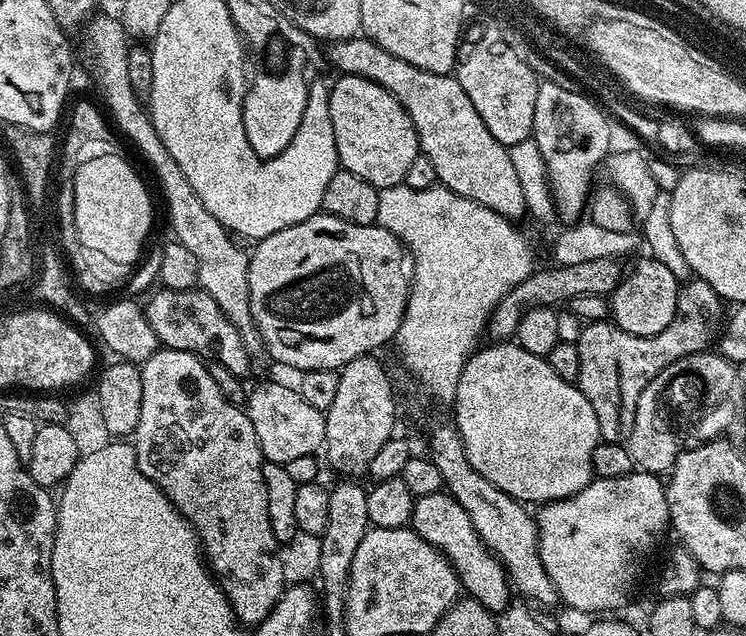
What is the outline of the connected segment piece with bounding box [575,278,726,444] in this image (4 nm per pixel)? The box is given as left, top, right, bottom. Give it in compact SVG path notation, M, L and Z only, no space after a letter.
M695 278L689 281L678 294L678 306L670 326L658 334L635 336L608 320L585 323L581 327L575 343L579 359L576 384L582 394L586 394L586 402L594 407L601 441L624 444L630 430L634 430L634 410L648 383L671 368L674 362L695 352L711 349L717 343L726 316L725 305L706 281Z

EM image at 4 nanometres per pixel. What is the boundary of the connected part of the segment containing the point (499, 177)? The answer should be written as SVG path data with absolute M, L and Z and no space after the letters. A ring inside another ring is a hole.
M363 34L351 36L349 40L331 41L327 48L328 60L337 68L335 70L337 73L366 78L370 82L382 86L390 94L394 94L394 98L398 98L398 102L410 114L410 122L414 122L414 130L420 139L421 153L426 158L430 158L436 179L443 187L454 190L454 194L462 194L462 198L470 198L513 222L519 221L519 216L523 217L527 213L526 198L522 194L518 174L514 171L509 145L498 142L498 138L494 138L494 134L490 134L486 122L482 122L478 110L474 110L470 97L466 95L466 90L462 90L455 75L434 74L430 70L422 70L410 62L402 62L402 58L390 54L390 50L382 50L382 46L378 46L378 42L369 40Z

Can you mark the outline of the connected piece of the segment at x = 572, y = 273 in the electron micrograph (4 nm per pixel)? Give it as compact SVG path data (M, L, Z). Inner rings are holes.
M598 259L579 264L553 265L552 268L535 269L531 275L527 276L518 284L505 298L502 298L498 306L495 307L488 320L486 329L487 335L494 340L511 339L517 330L517 323L521 314L528 308L538 305L553 307L559 304L566 304L581 294L598 294L608 296L617 288L622 279L621 263L617 259Z

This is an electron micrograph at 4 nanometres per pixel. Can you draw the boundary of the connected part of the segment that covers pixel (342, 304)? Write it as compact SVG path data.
M323 210L315 216L306 218L294 226L286 226L286 230L278 230L278 234L270 234L251 249L248 258L248 277L250 278L250 310L264 341L264 352L272 355L280 364L288 368L297 368L300 374L305 372L327 372L345 368L348 363L359 356L375 353L384 343L395 341L396 331L402 326L404 311L408 305L408 295L412 289L412 261L408 250L397 236L390 230L381 228L379 224L355 224L346 222L337 216L331 216Z

